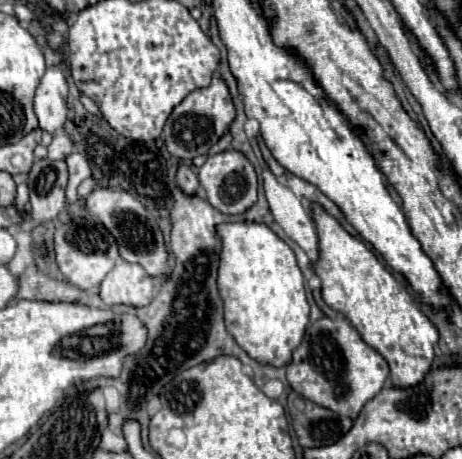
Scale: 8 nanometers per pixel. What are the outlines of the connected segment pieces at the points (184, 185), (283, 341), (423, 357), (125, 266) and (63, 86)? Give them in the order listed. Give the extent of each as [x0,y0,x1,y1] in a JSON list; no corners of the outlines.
[[176,166,200,196],[218,222,310,368],[314,206,438,386],[100,260,154,308],[34,66,68,134]]

